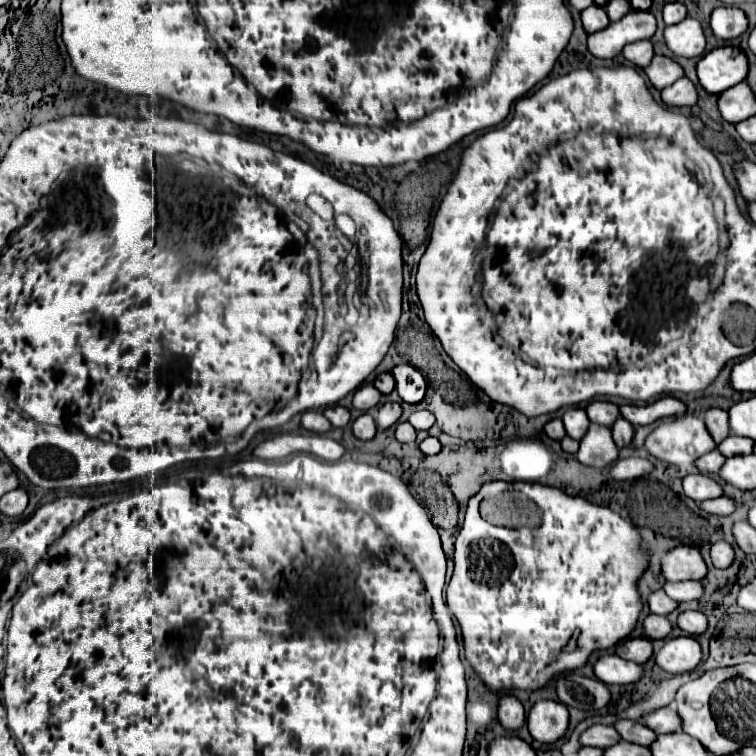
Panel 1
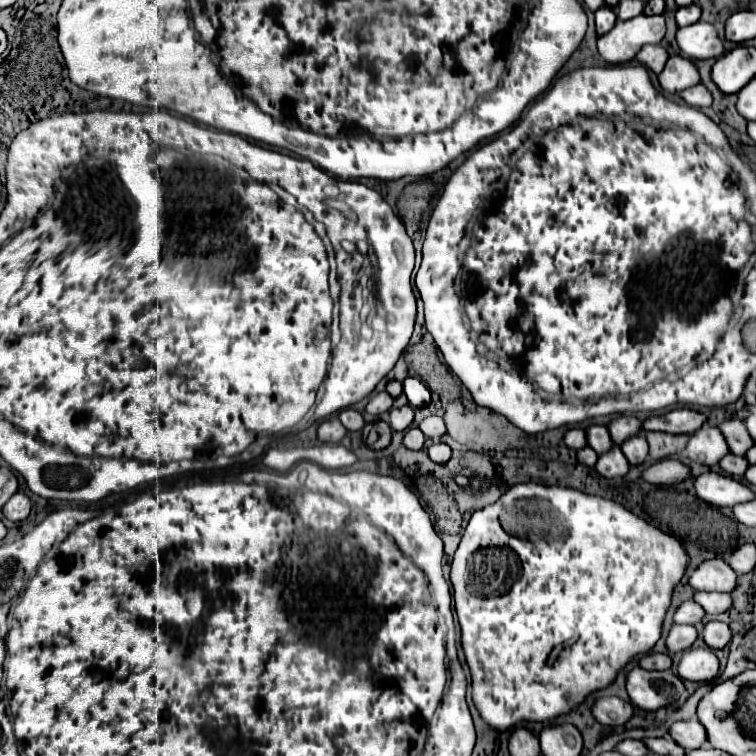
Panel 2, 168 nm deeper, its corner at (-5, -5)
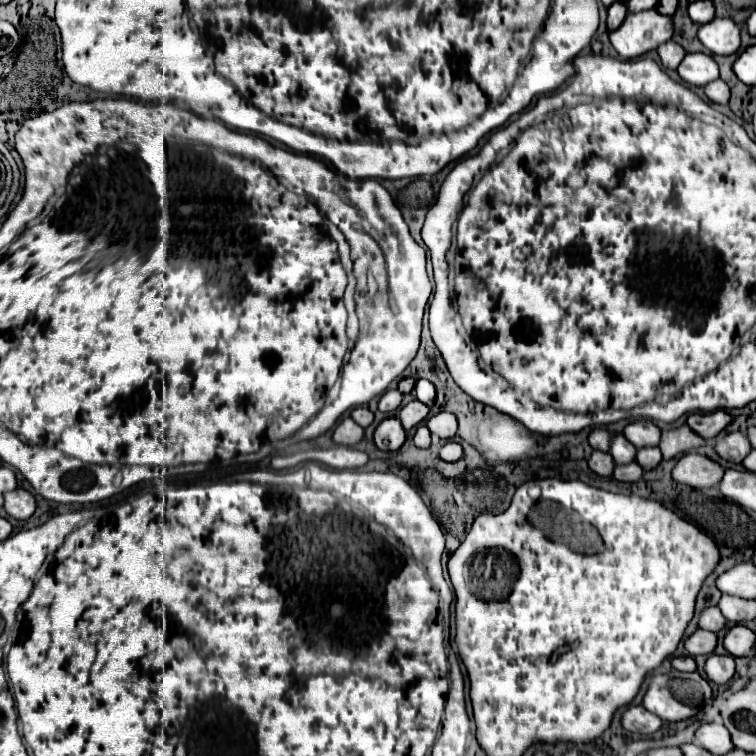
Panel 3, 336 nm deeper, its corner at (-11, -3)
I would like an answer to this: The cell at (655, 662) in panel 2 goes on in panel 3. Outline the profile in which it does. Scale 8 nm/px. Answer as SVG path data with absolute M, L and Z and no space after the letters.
M680 656L680 658L672 658L672 668L680 670L680 672L694 672L696 662L690 656Z

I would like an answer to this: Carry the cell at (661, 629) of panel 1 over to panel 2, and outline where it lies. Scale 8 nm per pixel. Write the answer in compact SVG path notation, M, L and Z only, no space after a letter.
M674 624L666 638L666 646L670 652L682 652L682 650L688 650L696 638L698 638L698 632L694 626Z

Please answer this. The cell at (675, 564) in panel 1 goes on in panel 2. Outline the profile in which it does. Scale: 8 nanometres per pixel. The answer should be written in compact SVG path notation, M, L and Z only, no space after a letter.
M720 558L706 560L690 572L690 586L704 592L732 592L738 586L738 574Z

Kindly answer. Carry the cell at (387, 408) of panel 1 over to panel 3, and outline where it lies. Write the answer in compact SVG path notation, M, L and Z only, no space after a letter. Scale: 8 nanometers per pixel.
M412 400L408 402L402 410L400 410L400 422L406 430L418 426L420 422L424 422L424 418L428 416L428 406L424 406L420 400Z

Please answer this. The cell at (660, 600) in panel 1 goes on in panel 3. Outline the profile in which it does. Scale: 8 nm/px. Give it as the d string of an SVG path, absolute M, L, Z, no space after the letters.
M710 606L710 608L702 610L702 614L698 618L698 626L704 628L704 630L710 630L710 632L720 630L724 626L724 622L726 622L726 618L718 610L718 606Z

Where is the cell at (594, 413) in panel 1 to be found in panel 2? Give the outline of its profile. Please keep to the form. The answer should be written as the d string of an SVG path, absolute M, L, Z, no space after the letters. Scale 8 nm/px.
M620 416L608 426L608 430L612 440L620 446L622 442L626 442L626 438L632 438L634 434L642 432L642 422L636 416Z

